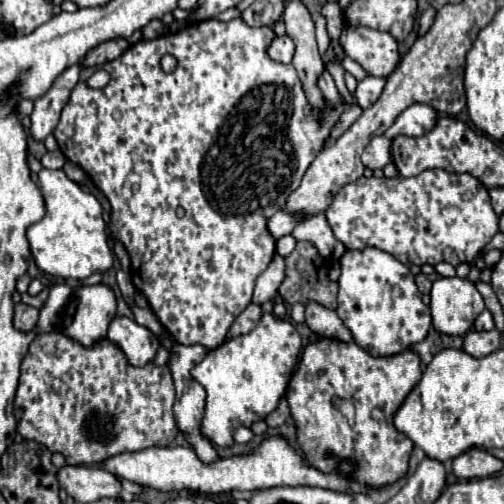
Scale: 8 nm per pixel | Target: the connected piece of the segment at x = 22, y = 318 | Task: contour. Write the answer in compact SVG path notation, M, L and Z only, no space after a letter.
M22 302L14 304L14 328L22 330L22 332L28 332L28 330L34 328L36 320L38 320L38 310L36 308L30 308Z

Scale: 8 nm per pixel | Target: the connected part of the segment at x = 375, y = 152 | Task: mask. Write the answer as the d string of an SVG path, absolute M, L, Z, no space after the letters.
M374 136L362 154L362 164L366 168L384 168L390 162L390 140L386 136Z

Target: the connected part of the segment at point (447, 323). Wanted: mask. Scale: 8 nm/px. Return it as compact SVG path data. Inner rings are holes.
M438 278L430 292L432 324L438 332L464 336L484 310L484 298L466 278Z

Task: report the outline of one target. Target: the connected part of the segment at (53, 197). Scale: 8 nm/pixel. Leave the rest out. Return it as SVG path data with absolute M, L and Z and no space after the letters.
M42 168L38 180L46 204L46 216L32 224L26 234L36 266L46 274L64 280L84 280L94 272L108 270L112 266L112 252L108 248L100 202L90 192L84 192L76 182L72 182L62 170Z

